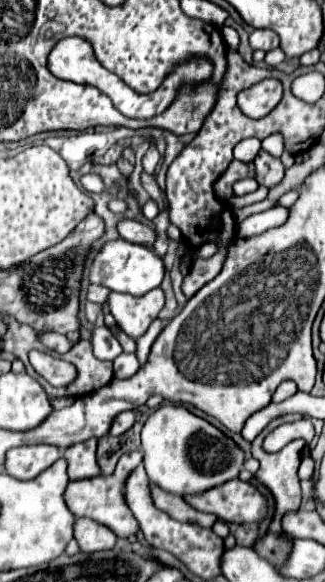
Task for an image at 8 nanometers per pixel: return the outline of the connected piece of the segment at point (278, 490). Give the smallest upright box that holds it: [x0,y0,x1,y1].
[252,413,306,533]

